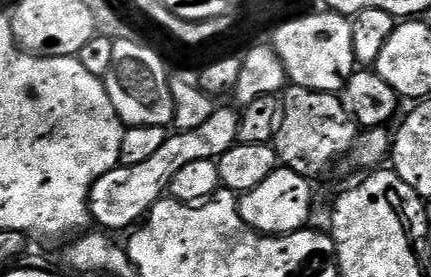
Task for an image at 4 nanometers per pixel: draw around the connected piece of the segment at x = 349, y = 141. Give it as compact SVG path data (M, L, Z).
M288 87L282 93L283 113L273 141L275 155L282 167L308 178L316 178L338 156L352 151L361 129L349 114L346 103L336 93L314 92L308 88Z

